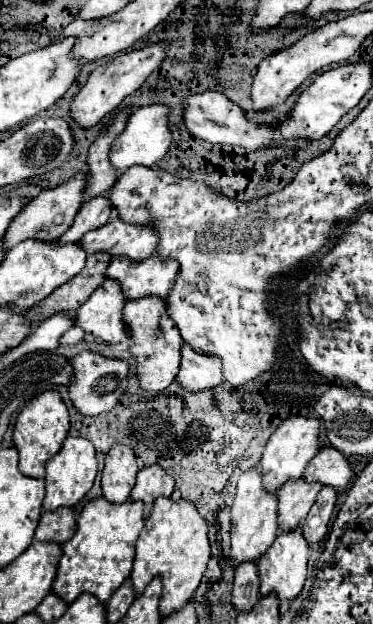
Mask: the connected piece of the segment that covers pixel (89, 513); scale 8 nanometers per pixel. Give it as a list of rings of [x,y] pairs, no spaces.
[[[101,496],[85,504],[77,516],[75,536],[63,544],[63,558],[57,568],[53,592],[67,602],[75,602],[83,592],[91,592],[101,602],[107,602],[131,574],[135,560],[135,542],[141,530],[143,502],[127,500],[123,504],[115,504]]]

